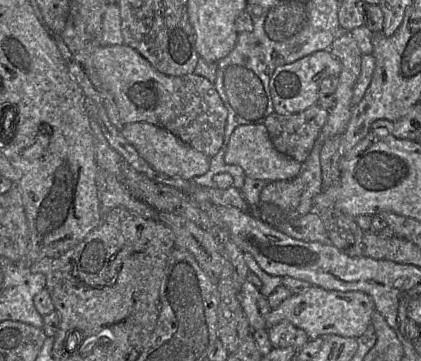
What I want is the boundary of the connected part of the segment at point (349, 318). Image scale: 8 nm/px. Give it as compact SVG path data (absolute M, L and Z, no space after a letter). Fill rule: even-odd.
M311 285L299 294L292 294L267 317L268 328L287 320L306 332L310 340L327 335L358 338L371 323L374 312L373 299L360 291L341 292Z

